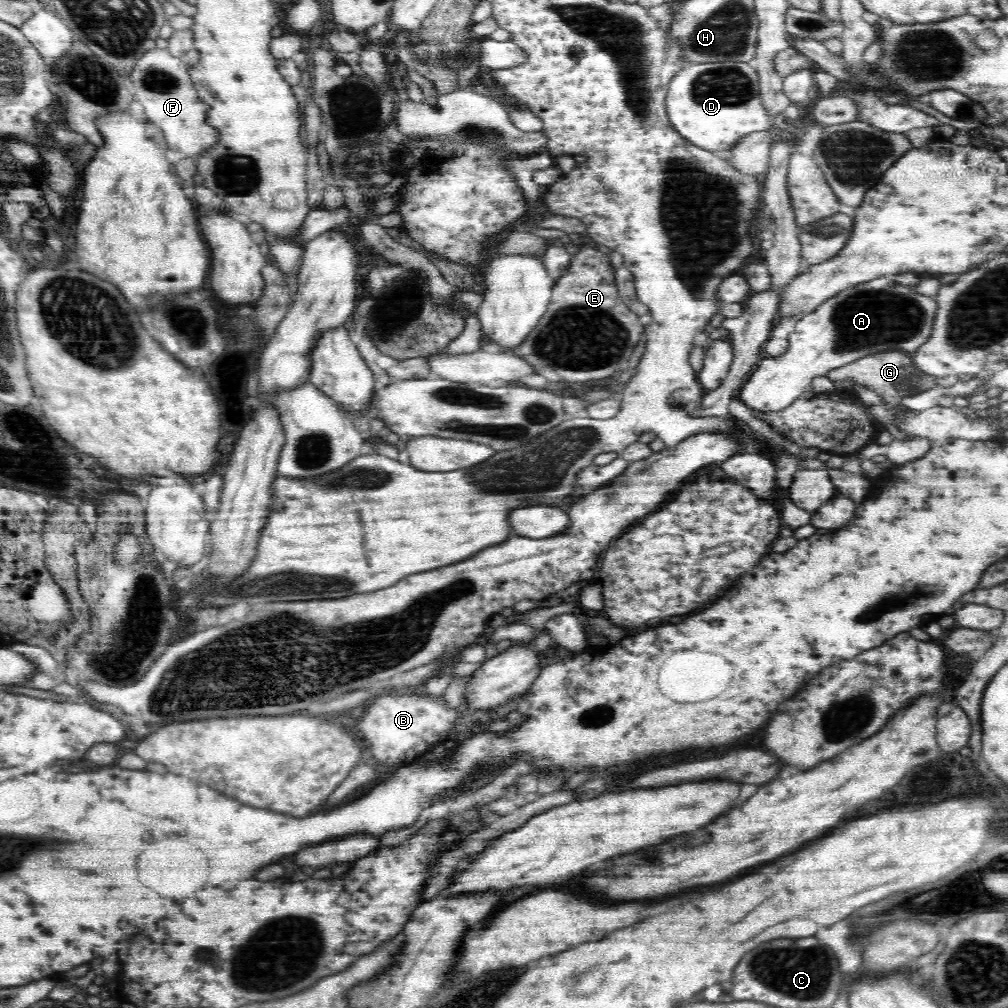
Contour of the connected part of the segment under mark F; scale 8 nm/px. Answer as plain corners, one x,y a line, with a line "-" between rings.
156,47
145,52
137,60
127,83
135,99
144,107
146,120
152,121
163,132
164,144
168,149
196,160
217,143
219,130
212,128
205,119
209,106
200,100
188,74
188,66
172,56
167,48

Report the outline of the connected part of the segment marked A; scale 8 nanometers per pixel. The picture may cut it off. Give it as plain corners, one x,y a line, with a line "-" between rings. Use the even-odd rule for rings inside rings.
880,276
846,288
836,296
824,300
811,314
801,317
788,336
788,350
780,357
763,359
746,378
737,396
751,412
782,412
792,402
804,396
804,390
812,384
816,376
827,375
835,368
876,352
900,350
915,353
930,338
937,310
938,303
933,297
916,291
912,286
896,283
894,276

